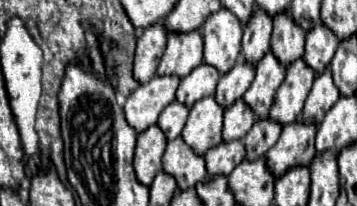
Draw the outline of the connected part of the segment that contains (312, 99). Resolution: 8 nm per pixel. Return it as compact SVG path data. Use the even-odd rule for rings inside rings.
M326 67L314 79L312 91L310 91L308 101L304 105L304 111L302 111L302 121L304 123L320 123L324 119L324 113L338 101L338 97L340 97L340 93L334 85L332 69Z

